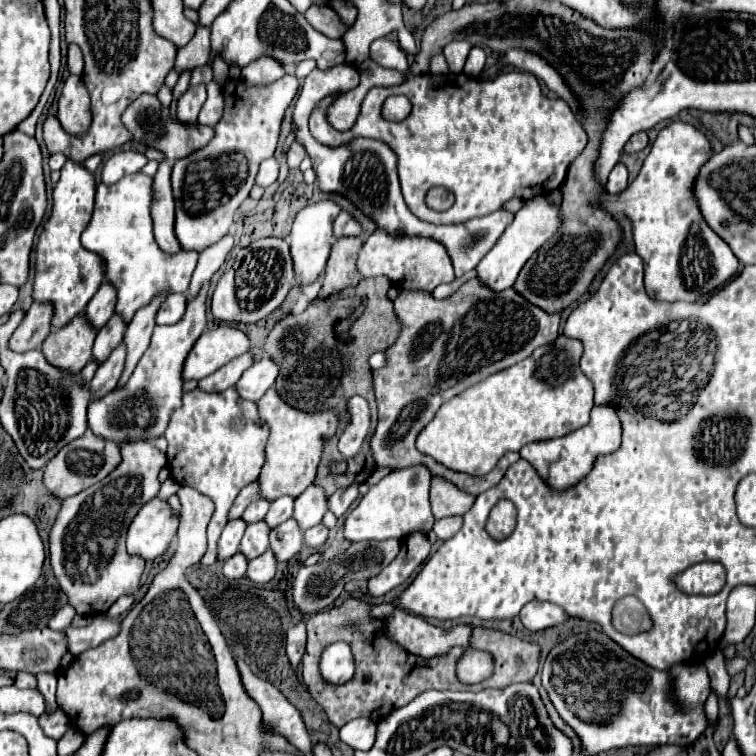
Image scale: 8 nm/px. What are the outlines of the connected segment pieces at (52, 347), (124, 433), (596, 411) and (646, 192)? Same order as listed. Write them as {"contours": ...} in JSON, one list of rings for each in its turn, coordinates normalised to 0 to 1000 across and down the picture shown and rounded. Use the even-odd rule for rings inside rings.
{"contours":[[[[114,414],[101,417],[79,435],[69,435],[56,464],[61,475],[85,491],[108,491],[122,472],[122,456],[127,448],[127,433],[114,422]]],[[[275,374],[267,380],[265,393],[259,393],[254,401],[249,401],[243,419],[230,430],[206,430],[201,440],[201,454],[196,464],[188,470],[185,480],[180,483],[175,499],[167,509],[153,512],[135,528],[119,530],[116,536],[116,565],[124,575],[132,575],[135,581],[146,581],[156,589],[177,586],[177,583],[201,583],[217,575],[222,567],[228,546],[241,536],[241,488],[243,478],[254,464],[254,456],[262,451],[262,446],[272,435],[272,385]]],[[[799,533],[799,536],[788,536],[783,541],[783,557],[778,562],[772,562],[746,578],[698,586],[688,594],[688,602],[690,602],[690,607],[701,610],[714,623],[720,636],[725,636],[730,644],[749,647],[749,644],[765,639],[783,620],[783,612],[791,602],[815,597],[820,591],[820,578],[823,578],[823,562],[820,562],[817,544],[810,533]]],[[[889,160],[873,171],[847,231],[820,258],[799,258],[799,274],[810,284],[831,284],[844,316],[841,335],[852,343],[854,388],[868,398],[926,398],[934,388],[976,364],[976,343],[968,329],[926,290],[921,263],[915,263],[915,237],[921,224],[942,205],[937,184],[902,160]]]]}

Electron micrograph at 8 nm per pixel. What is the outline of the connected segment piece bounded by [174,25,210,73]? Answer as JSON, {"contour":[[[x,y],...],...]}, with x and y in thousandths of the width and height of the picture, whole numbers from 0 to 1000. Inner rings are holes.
{"contour":[[[262,33],[257,52],[246,62],[235,65],[230,94],[243,97],[254,94],[262,86],[270,86],[275,81],[275,52],[278,52],[278,36]]]}

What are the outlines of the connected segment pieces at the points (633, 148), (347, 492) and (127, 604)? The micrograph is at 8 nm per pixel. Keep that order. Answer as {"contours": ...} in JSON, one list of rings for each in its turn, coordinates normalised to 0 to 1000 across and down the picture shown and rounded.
{"contours":[[[[856,175],[841,176],[836,179],[836,181],[831,184],[831,189],[825,192],[825,202],[828,202],[828,205],[833,205],[833,202],[844,202],[845,200],[849,200],[854,192],[857,192]]],[[[466,639],[460,644],[450,644],[442,655],[437,655],[437,676],[444,684],[452,684],[474,657],[476,657],[476,652],[474,652],[471,639]]],[[[163,787],[143,806],[142,812],[146,817],[157,817],[167,808],[172,808],[172,803],[177,800],[177,790],[175,787]]]]}

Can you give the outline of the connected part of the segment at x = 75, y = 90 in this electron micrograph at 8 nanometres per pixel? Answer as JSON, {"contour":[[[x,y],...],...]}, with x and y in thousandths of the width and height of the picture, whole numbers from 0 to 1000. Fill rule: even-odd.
{"contour":[[[93,99],[77,134],[77,157],[93,179],[111,179],[119,168],[119,128],[106,99]]]}

